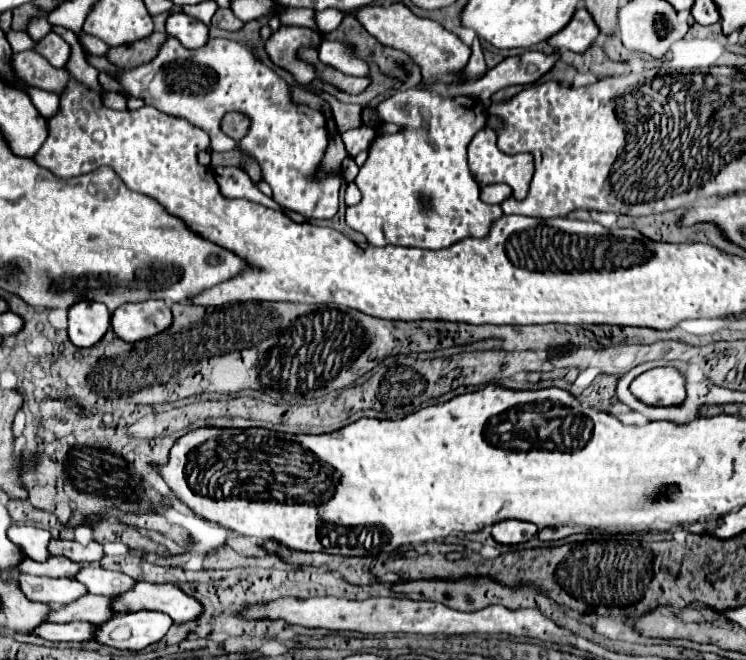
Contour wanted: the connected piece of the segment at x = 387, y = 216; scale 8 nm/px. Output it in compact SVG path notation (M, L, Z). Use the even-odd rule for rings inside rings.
M418 88L398 91L379 104L379 116L383 123L394 123L400 127L395 134L379 134L371 148L369 158L361 166L355 184L359 186L363 200L357 206L347 208L347 224L365 234L373 246L405 246L423 250L441 250L465 238L485 238L493 220L503 216L499 206L489 206L479 200L479 186L473 180L467 166L467 146L481 128L487 126L487 110L483 104L471 96L439 98L431 96L428 90ZM449 104L459 104L459 116L447 108ZM421 198L429 198L431 204L423 206Z

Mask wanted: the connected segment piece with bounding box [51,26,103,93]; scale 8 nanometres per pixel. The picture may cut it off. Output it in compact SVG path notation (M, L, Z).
M55 26L55 28L51 28L51 30L53 30L55 34L59 34L59 36L71 46L71 57L65 69L69 70L70 74L76 78L76 80L89 86L88 88L102 93L103 90L98 82L99 71L86 61L83 48L81 44L79 44L77 36L75 36L71 30L63 28L63 26Z

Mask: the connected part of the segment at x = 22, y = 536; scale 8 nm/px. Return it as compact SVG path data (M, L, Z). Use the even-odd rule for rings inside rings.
M11 526L9 540L13 540L13 544L17 544L31 560L43 562L51 556L47 550L51 534L47 530L35 526Z

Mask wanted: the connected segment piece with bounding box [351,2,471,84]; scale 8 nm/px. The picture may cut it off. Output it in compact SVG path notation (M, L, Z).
M397 2L391 6L365 6L359 10L351 12L363 26L365 30L375 36L381 44L385 46L393 46L397 50L407 52L419 66L423 72L423 84L433 82L437 76L451 76L459 82L463 82L465 74L461 74L461 70L465 70L466 62L471 56L471 48L467 44L463 44L453 32L445 30L439 22L433 20L425 20L425 18L417 18L405 4Z

